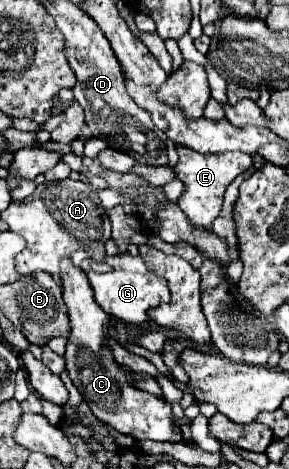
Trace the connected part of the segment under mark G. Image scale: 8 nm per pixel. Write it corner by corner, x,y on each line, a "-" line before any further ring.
117,254
117,256
109,256
107,264
113,266
111,272
107,274
95,274
89,268
89,262
83,260
81,268
83,272
89,276
91,288
95,292
95,300
97,304
115,318
125,320
127,324
145,324
149,322
149,308
159,306
161,302
169,300
169,288
167,288
167,280
163,280
163,276
155,276
155,272
151,272
147,268
147,262
141,256
131,256
131,254

